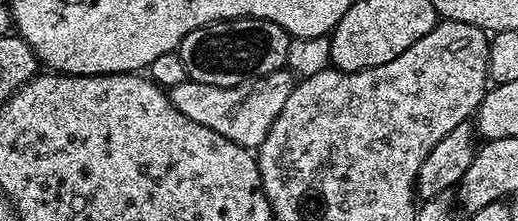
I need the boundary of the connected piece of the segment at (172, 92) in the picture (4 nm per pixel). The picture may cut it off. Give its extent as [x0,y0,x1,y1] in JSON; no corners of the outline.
[167,68,294,150]

